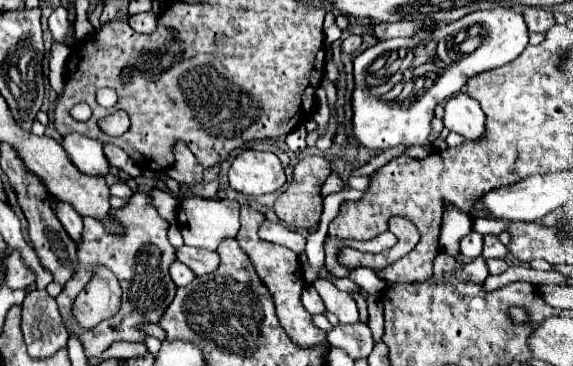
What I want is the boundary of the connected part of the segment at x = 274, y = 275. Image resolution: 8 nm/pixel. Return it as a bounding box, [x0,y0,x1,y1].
[236,205,328,347]

